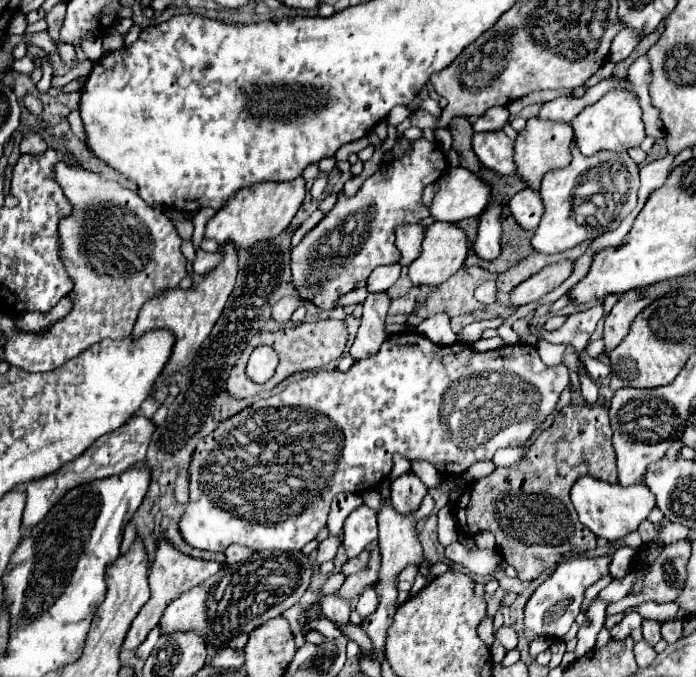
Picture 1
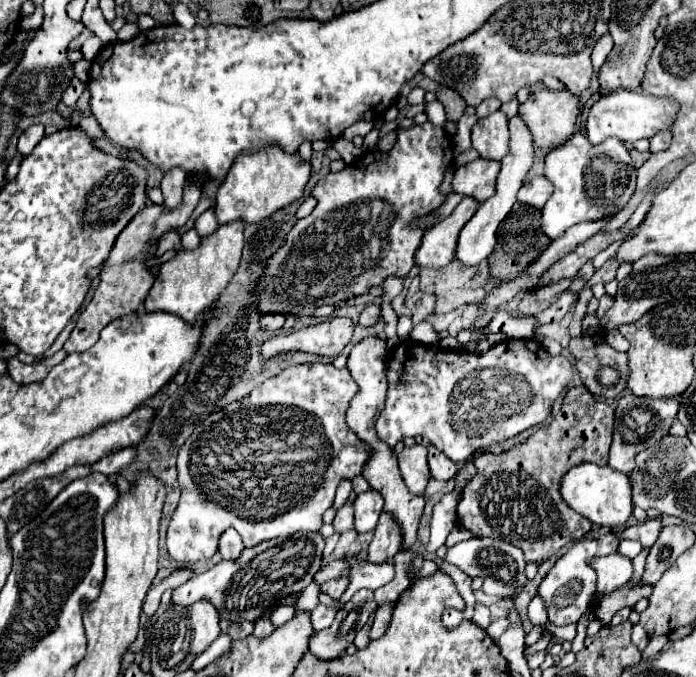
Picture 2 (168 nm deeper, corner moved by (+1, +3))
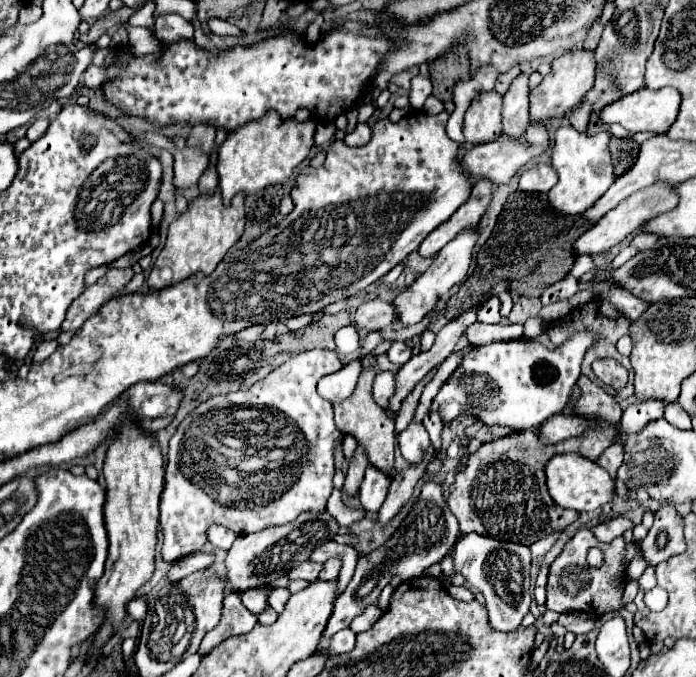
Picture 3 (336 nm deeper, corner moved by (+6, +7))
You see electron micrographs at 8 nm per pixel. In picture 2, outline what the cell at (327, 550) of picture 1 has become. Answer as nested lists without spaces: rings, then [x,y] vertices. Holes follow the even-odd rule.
[[[345,503],[337,511],[337,515],[333,519],[333,527],[335,527],[337,533],[343,533],[343,531],[347,531],[347,529],[353,527],[353,505],[351,503]]]

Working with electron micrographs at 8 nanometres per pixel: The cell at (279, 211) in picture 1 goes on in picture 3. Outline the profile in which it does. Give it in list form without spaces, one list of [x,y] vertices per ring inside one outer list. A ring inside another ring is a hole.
[[[266,113],[266,117],[260,117],[250,125],[240,125],[234,133],[228,133],[226,141],[218,149],[220,189],[226,205],[230,205],[230,199],[238,191],[256,193],[272,183],[286,181],[292,169],[308,157],[314,145],[314,129],[314,117],[308,121],[296,121],[294,117],[290,117],[290,121],[282,121],[278,113]]]

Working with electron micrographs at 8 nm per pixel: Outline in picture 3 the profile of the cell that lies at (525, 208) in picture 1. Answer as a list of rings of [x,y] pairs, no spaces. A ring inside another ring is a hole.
[[[534,165],[520,175],[520,191],[548,193],[558,181],[552,165]]]

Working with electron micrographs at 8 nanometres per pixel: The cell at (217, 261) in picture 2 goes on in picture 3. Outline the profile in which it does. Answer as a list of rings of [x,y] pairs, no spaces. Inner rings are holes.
[[[220,189],[208,195],[200,193],[196,199],[188,203],[188,211],[184,211],[170,223],[166,245],[156,257],[154,267],[148,275],[150,289],[164,289],[198,271],[210,275],[216,269],[216,265],[224,259],[228,249],[240,239],[244,231],[244,219],[246,219],[244,217],[244,193],[234,195],[228,207],[222,203]]]

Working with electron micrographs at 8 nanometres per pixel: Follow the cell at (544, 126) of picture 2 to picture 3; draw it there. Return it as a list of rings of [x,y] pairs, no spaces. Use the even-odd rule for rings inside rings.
[[[574,49],[574,53],[564,53],[552,61],[552,71],[544,77],[542,85],[530,91],[530,117],[534,121],[550,121],[554,117],[572,111],[580,103],[584,93],[594,85],[596,59],[590,49]]]

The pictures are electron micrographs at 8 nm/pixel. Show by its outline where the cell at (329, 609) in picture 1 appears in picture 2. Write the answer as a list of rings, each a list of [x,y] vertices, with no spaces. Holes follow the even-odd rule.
[[[349,579],[327,581],[327,583],[323,583],[323,585],[321,585],[321,591],[323,591],[323,593],[327,593],[331,599],[339,599],[339,597],[345,593],[345,589],[347,589],[347,581],[349,581]]]

